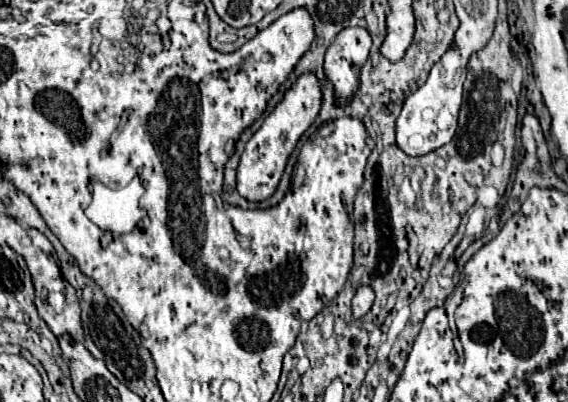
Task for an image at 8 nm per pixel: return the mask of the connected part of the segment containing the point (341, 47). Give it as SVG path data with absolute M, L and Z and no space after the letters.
M345 27L325 53L325 73L333 83L337 101L347 103L357 89L359 71L369 57L371 35L363 27Z

